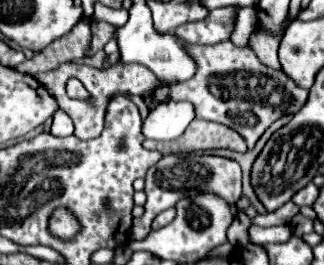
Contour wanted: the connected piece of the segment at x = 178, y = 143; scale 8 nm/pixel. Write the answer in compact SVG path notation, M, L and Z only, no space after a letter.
M194 119L188 129L174 141L144 141L146 149L168 153L186 153L186 151L206 151L206 149L230 149L246 153L246 141L230 127L210 123L204 119Z

